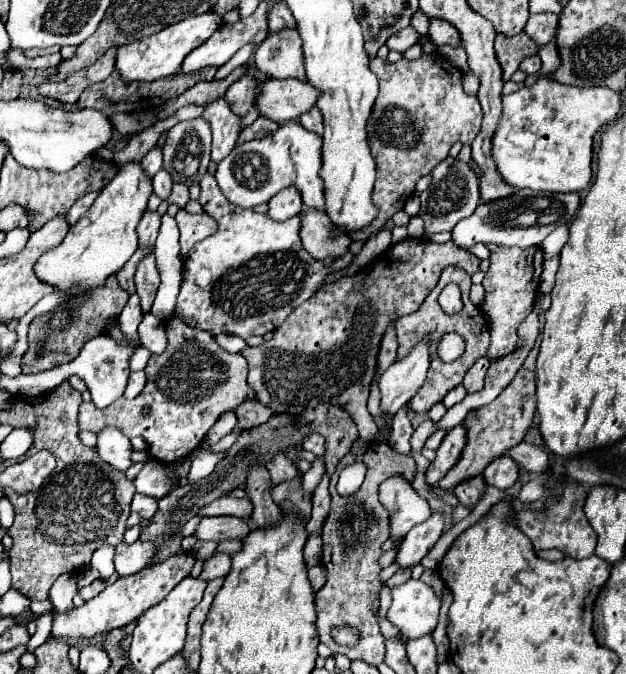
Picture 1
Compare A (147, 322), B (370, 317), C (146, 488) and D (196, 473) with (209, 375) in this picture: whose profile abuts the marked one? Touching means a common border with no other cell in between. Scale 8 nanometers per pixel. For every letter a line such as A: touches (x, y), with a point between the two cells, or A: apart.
A: touches (166, 340)
B: touches (247, 374)
C: touches (156, 460)
D: touches (194, 450)

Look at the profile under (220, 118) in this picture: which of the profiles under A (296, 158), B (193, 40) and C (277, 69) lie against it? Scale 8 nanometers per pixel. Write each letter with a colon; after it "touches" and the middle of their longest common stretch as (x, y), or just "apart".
A: touches (228, 153)
B: apart
C: apart

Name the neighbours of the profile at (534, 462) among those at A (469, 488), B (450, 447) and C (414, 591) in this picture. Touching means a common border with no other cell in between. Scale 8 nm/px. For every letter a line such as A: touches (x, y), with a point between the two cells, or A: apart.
A: apart
B: apart
C: apart

